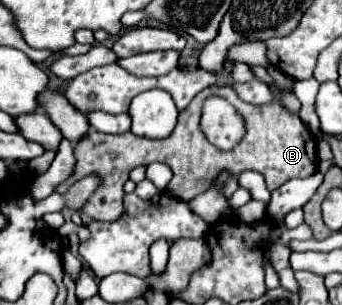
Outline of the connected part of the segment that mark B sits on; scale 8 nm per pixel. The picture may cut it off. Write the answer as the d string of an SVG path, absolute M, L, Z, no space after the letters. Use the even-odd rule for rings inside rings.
M233 86L219 88L219 96L229 100L235 106L235 110L245 118L245 122L247 122L245 136L231 150L219 150L217 146L213 146L201 130L201 110L203 110L203 102L211 96L209 92L211 92L209 88L201 90L191 100L191 104L179 112L179 122L177 122L175 130L171 132L171 136L167 136L163 140L139 138L133 132L109 136L109 134L101 134L97 130L89 130L81 140L77 140L73 144L75 170L65 182L61 182L55 188L55 192L65 192L73 182L83 178L85 174L101 174L103 186L97 190L95 196L91 196L91 202L87 202L83 212L87 216L91 216L93 220L115 222L123 214L123 184L127 182L129 172L137 166L147 166L151 162L163 162L173 170L173 179L166 191L175 198L183 198L183 200L191 200L197 194L205 192L211 186L211 180L221 170L233 172L233 178L229 180L229 184L223 190L223 194L227 194L227 196L231 196L237 190L237 176L243 170L261 172L265 176L269 190L279 188L283 182L287 182L291 178L307 178L317 170L317 166L315 166L317 142L313 140L313 136L301 122L301 118L291 114L276 97L266 105L247 104L241 98L237 98L237 92L233 90ZM199 182L203 182L203 186L199 186Z

